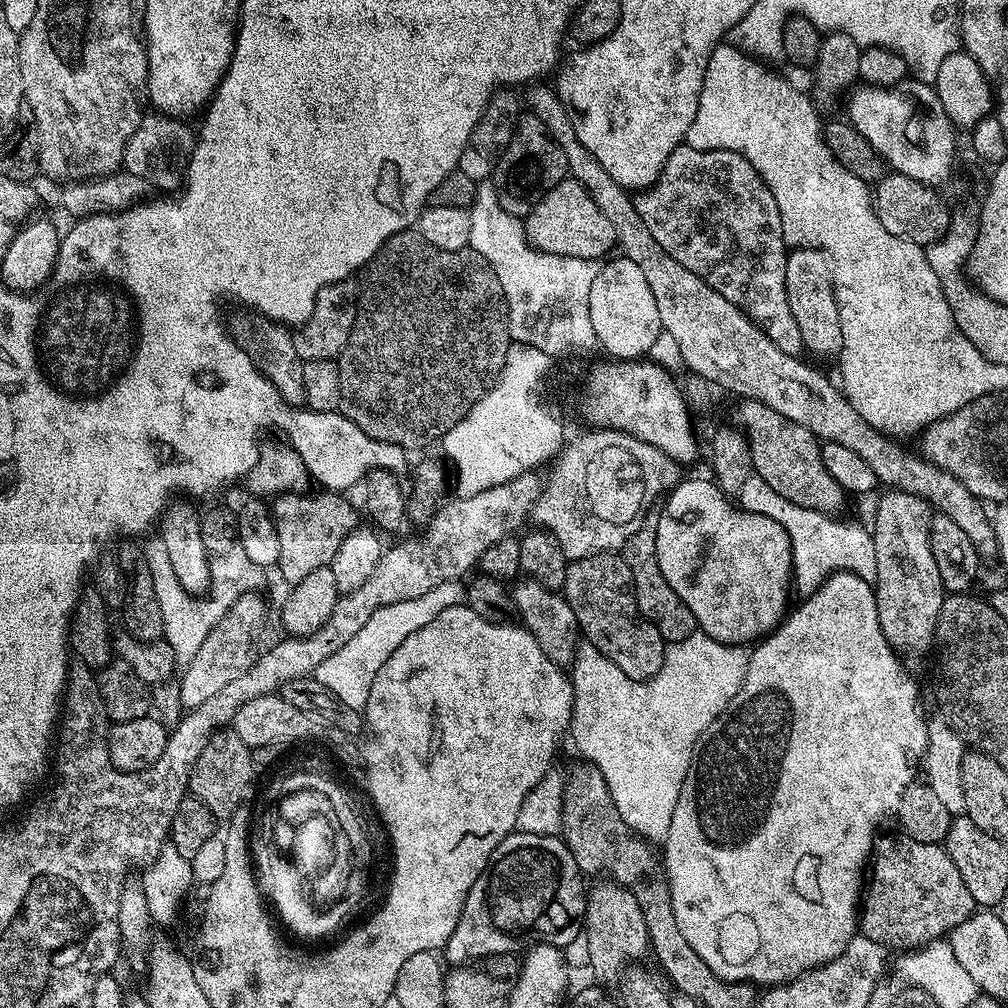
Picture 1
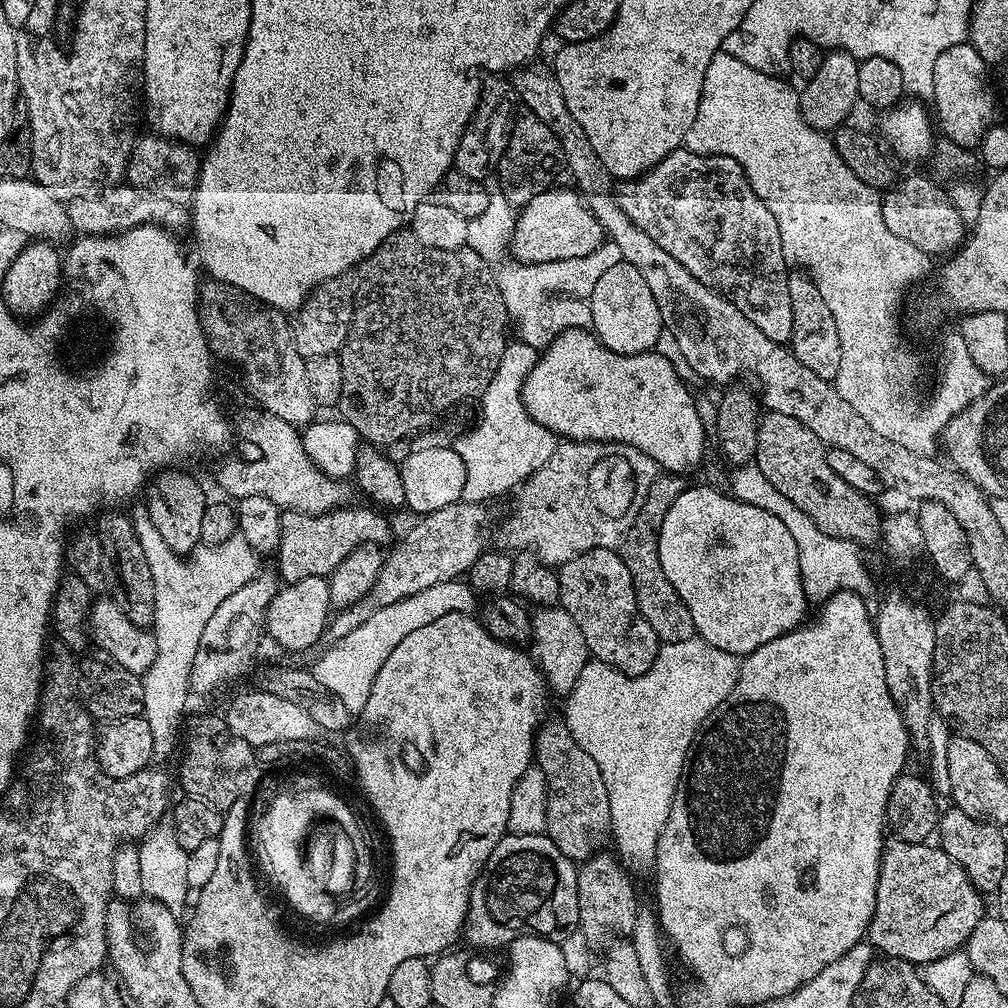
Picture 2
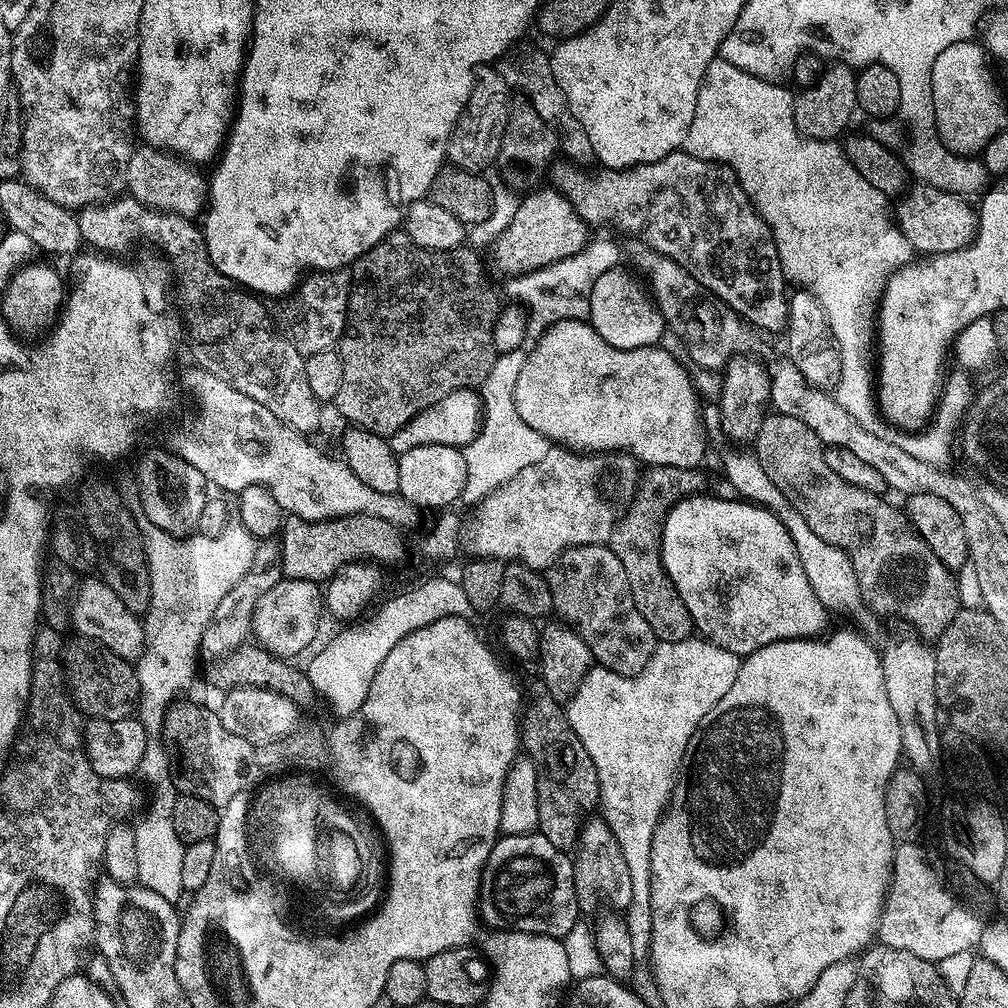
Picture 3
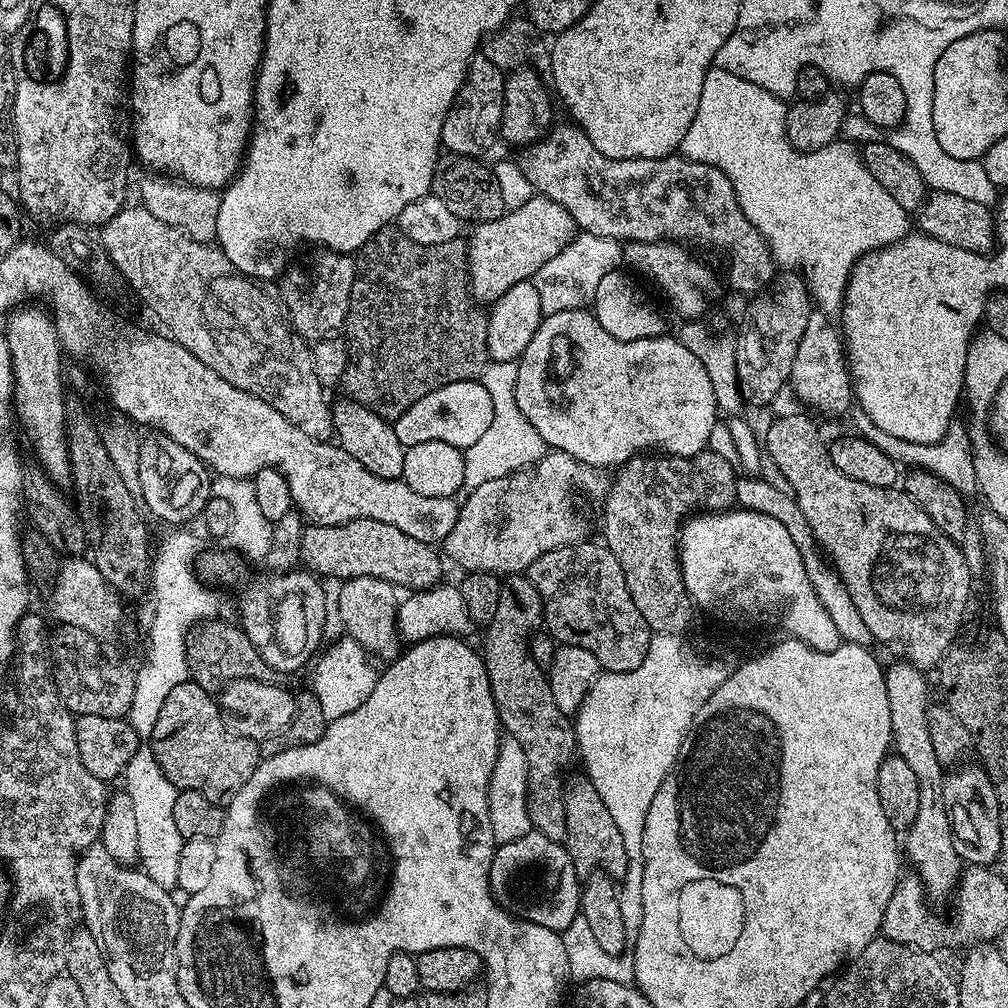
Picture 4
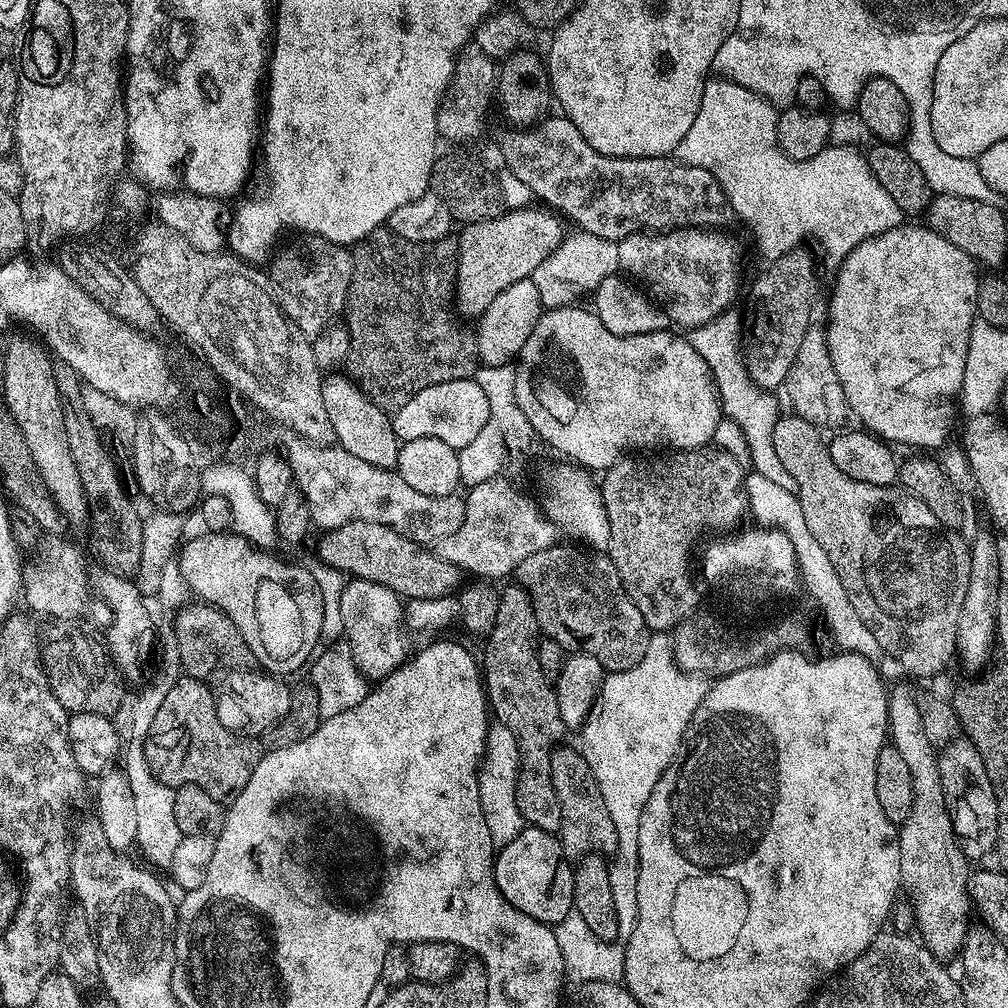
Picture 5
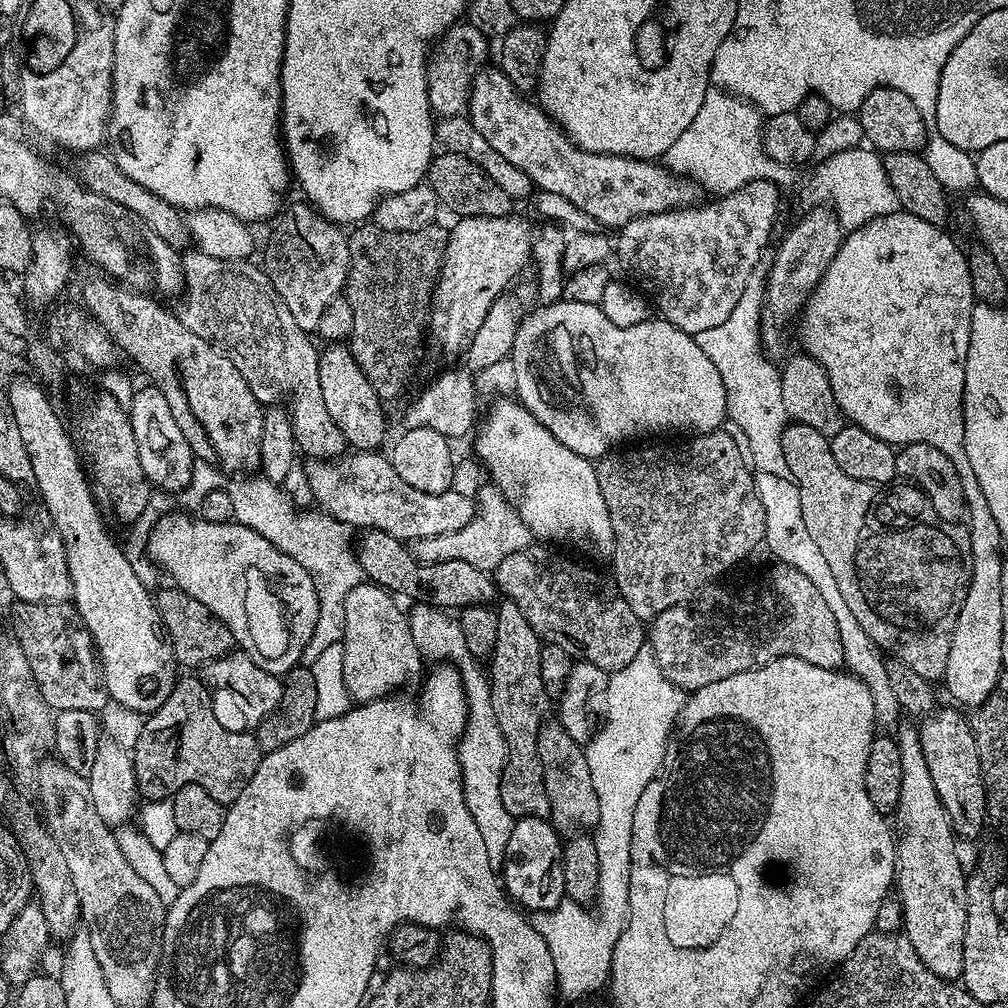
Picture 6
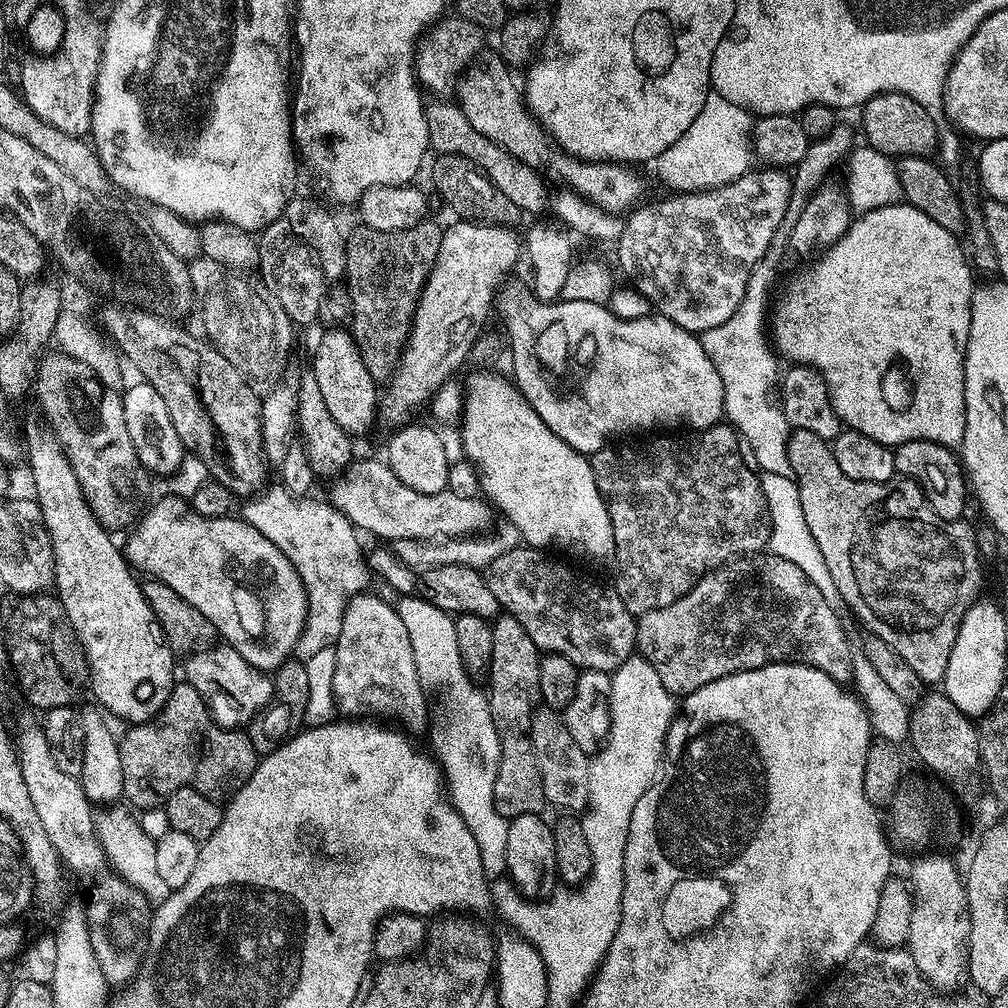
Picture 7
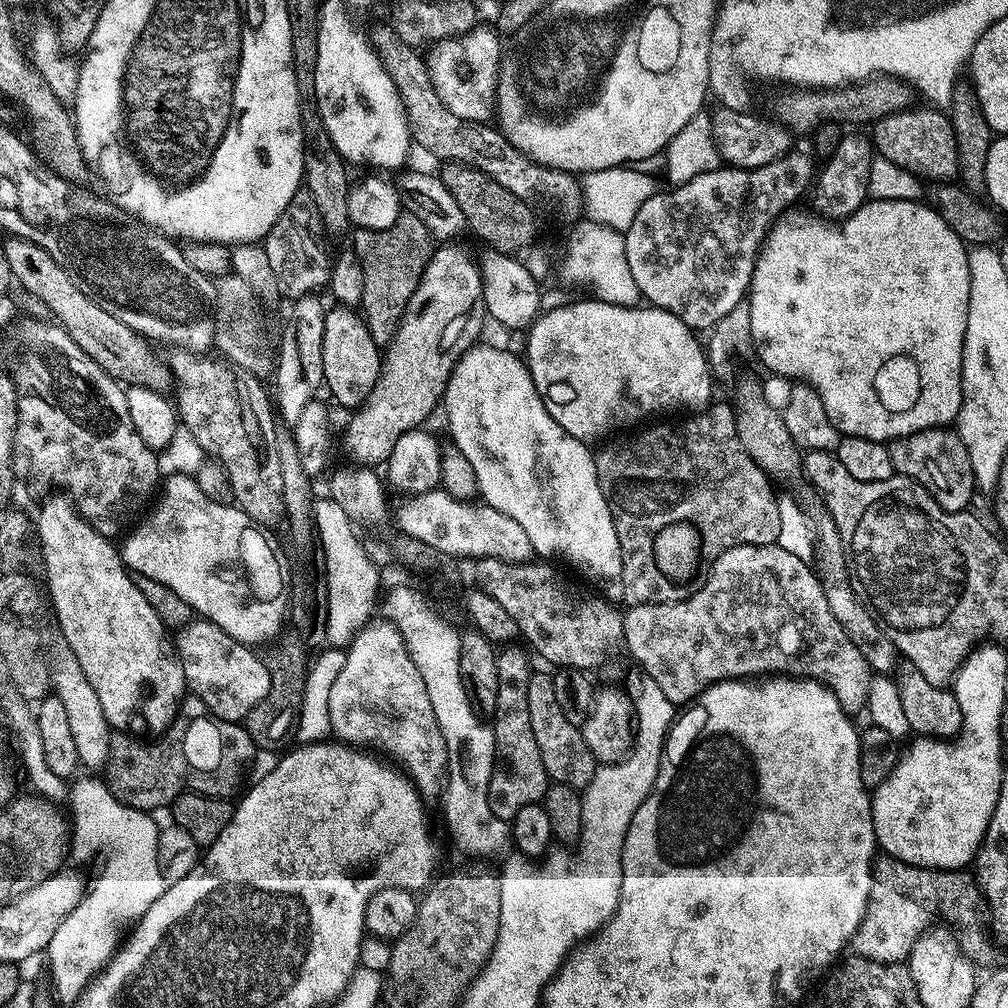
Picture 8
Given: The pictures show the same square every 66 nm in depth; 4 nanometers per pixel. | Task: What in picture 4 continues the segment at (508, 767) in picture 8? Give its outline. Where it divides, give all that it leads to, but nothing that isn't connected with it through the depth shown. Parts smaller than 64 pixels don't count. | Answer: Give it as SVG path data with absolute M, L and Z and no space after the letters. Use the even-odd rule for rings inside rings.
M508 574L503 577L500 585L500 593L498 594L498 611L494 614L494 618L486 625L486 631L488 632L484 636L484 648L482 647L482 655L484 658L484 665L486 666L486 674L490 678L490 690L492 691L492 697L496 703L496 709L500 715L500 722L503 731L507 735L518 738L518 743L522 745L522 750L526 750L526 766L528 767L528 797L526 798L526 806L528 807L528 813L530 814L530 822L533 829L537 832L541 832L546 838L551 840L563 841L566 834L566 810L564 809L564 785L565 781L560 780L560 748L570 748L570 750L576 748L576 729L573 721L568 717L565 712L558 708L556 702L554 702L554 695L551 694L551 686L548 680L548 672L545 669L540 668L538 662L532 656L532 652L529 648L529 643L534 633L541 627L542 617L544 614L544 604L540 601L540 595L538 590L534 590L534 582L528 580L527 575L524 574Z

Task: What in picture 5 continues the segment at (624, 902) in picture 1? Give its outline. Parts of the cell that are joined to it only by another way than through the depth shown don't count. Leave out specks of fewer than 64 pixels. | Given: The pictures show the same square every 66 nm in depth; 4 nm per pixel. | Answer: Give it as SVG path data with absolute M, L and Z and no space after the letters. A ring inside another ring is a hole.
M557 746L548 753L550 758L550 778L554 794L558 796L560 807L560 830L558 839L565 857L579 858L589 856L591 852L610 854L616 850L614 822L602 802L598 782L592 773L592 767L586 762L584 753L575 747Z

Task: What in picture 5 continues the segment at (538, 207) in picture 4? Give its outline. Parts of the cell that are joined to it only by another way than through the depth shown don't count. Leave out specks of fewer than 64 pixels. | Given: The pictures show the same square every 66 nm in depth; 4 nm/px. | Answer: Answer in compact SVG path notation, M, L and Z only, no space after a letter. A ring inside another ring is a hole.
M534 207L513 208L496 220L469 223L465 227L468 229L459 233L460 253L456 259L454 308L461 317L479 318L502 290L514 282L531 277L541 262L549 259L552 251L563 242L566 229L560 225L561 217L541 207Z

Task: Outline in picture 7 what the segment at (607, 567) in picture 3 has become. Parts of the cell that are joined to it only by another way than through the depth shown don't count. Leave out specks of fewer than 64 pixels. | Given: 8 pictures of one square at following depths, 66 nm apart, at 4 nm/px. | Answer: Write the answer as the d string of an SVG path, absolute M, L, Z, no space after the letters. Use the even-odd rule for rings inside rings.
M519 546L509 552L497 551L496 557L487 566L486 579L494 598L498 598L501 609L507 615L522 622L522 630L534 638L541 653L562 655L576 664L580 670L602 671L609 674L616 671L626 658L637 651L636 622L637 617L622 602L615 587L603 588L592 580L583 580L572 568L563 568L556 560L548 557L547 551L531 546Z

